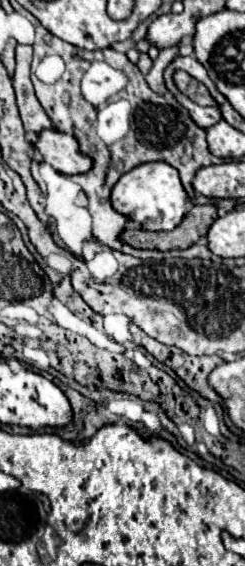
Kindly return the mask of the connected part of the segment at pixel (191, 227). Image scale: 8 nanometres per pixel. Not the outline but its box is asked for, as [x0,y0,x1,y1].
[121,205,217,249]

